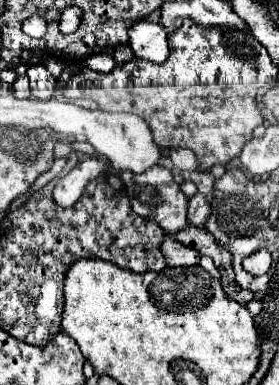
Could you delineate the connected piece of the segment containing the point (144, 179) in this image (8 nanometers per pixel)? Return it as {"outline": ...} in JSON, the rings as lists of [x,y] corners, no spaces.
{"outline":[[[156,166],[152,170],[146,170],[144,174],[134,176],[126,186],[126,192],[132,202],[132,210],[142,218],[152,218],[166,234],[176,234],[188,226],[188,198],[174,182],[172,172],[164,166]]]}

